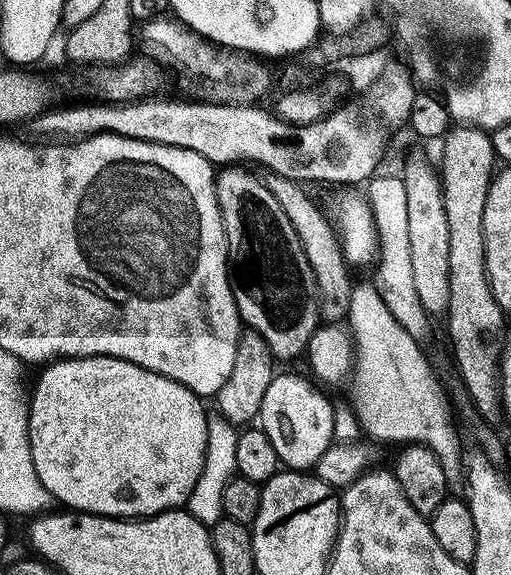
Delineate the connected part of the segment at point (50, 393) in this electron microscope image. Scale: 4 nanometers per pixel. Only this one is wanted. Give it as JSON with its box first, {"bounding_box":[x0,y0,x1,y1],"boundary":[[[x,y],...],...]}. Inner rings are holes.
{"bounding_box":[28,357,208,519],"boundary":[[[64,357],[51,361],[41,370],[42,373],[34,381],[34,390],[28,393],[30,403],[30,450],[32,463],[36,467],[36,475],[40,475],[40,483],[49,491],[55,502],[63,501],[65,508],[80,513],[95,513],[101,517],[117,517],[119,519],[137,519],[155,517],[158,513],[166,513],[169,509],[181,509],[187,504],[196,481],[200,478],[205,463],[205,447],[208,439],[206,430],[208,413],[203,398],[168,379],[159,373],[148,371],[136,363],[128,363],[115,357]]]}

